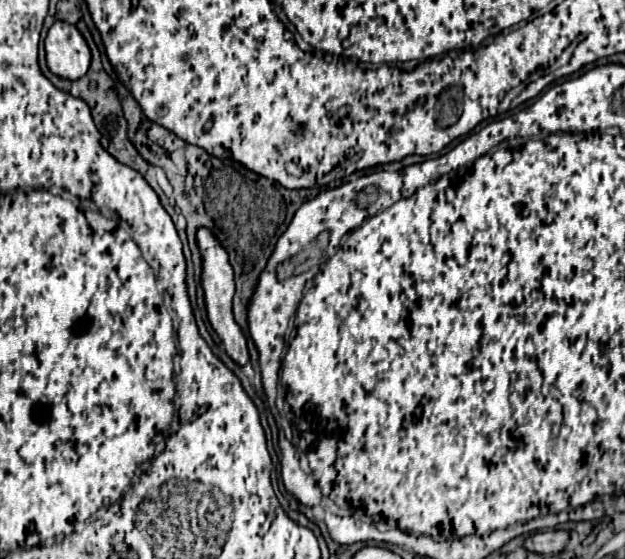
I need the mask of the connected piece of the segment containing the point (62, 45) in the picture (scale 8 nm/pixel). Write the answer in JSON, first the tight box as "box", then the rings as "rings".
{"box":[46,21,90,79],"rings":[[[56,21],[46,35],[46,61],[48,69],[62,79],[80,79],[90,67],[90,49],[80,31],[66,23]]]}

